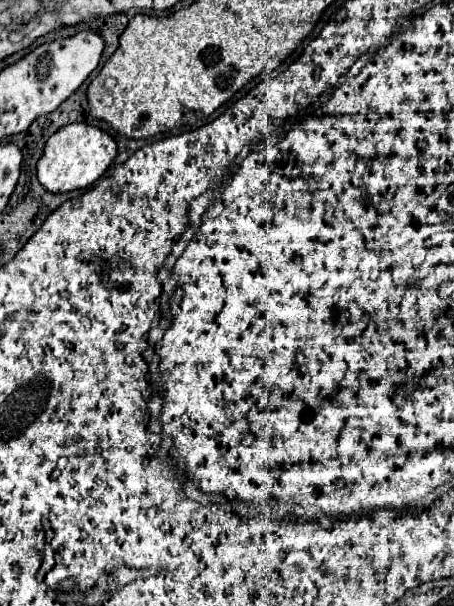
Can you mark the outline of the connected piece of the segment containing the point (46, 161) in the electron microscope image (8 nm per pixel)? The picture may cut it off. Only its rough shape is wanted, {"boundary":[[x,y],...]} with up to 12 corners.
{"boundary":[[70,123],[44,145],[38,181],[84,189],[118,155],[112,135]]}

